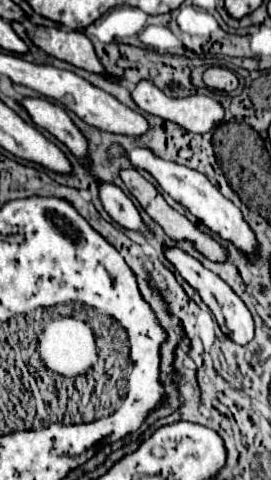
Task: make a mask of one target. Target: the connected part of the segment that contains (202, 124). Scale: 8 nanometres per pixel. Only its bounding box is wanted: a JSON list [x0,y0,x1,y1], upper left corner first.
[131,80,223,134]

